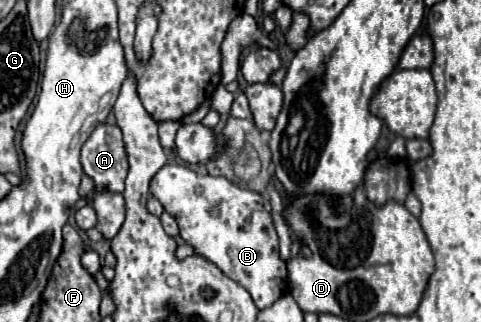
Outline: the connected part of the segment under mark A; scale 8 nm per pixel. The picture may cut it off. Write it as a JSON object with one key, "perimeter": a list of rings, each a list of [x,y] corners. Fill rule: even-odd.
{"perimeter":[[[100,124],[82,146],[80,162],[94,180],[94,192],[124,192],[128,160],[118,126]]]}

